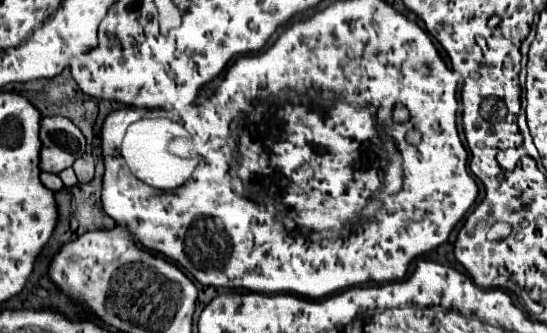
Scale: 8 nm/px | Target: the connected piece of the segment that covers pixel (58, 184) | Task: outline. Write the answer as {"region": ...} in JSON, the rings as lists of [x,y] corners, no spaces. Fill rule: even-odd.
{"region":[[[41,172],[41,174],[39,174],[39,180],[43,182],[43,186],[47,186],[47,188],[49,188],[49,190],[53,190],[53,192],[57,192],[57,190],[61,190],[61,188],[63,188],[63,182],[61,182],[61,178],[59,178],[57,174]]]}

